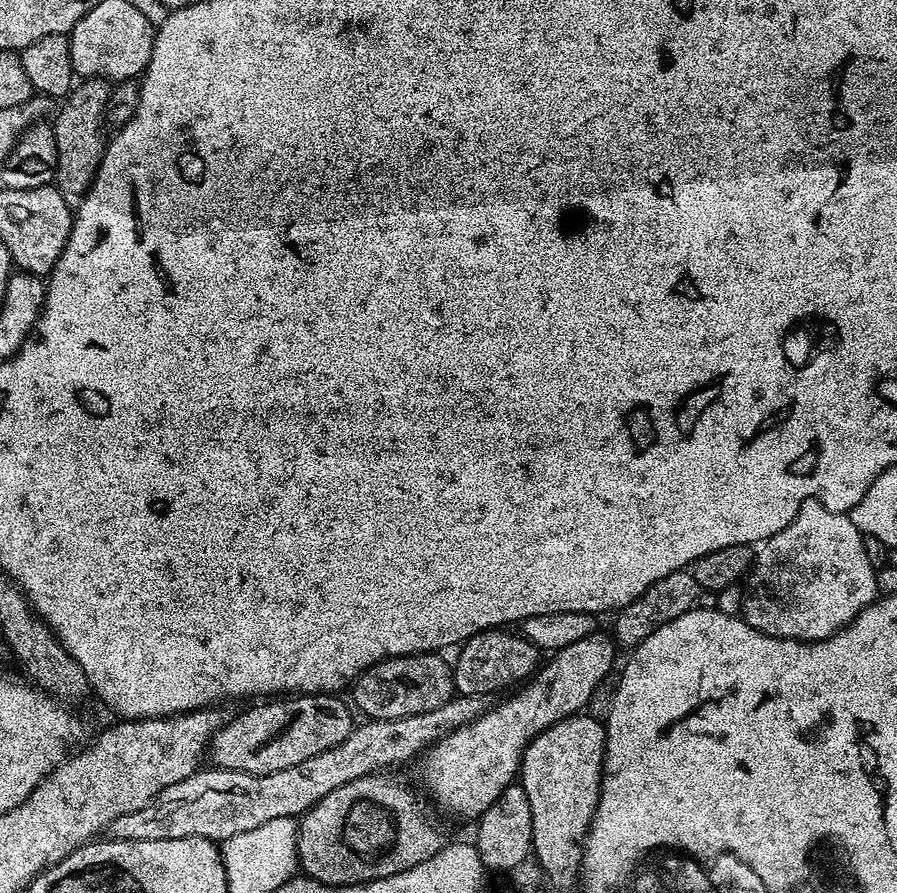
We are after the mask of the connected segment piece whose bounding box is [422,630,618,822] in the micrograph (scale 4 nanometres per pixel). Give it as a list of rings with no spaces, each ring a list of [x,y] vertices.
[[[603,630],[578,638],[578,642],[570,642],[570,646],[551,653],[527,683],[508,694],[513,696],[506,697],[501,704],[500,701],[493,703],[476,720],[433,743],[422,756],[424,784],[428,787],[431,803],[441,813],[449,812],[469,822],[475,821],[490,802],[494,802],[494,798],[517,779],[520,760],[530,741],[554,722],[587,709],[594,686],[613,675],[616,652],[615,639]]]

